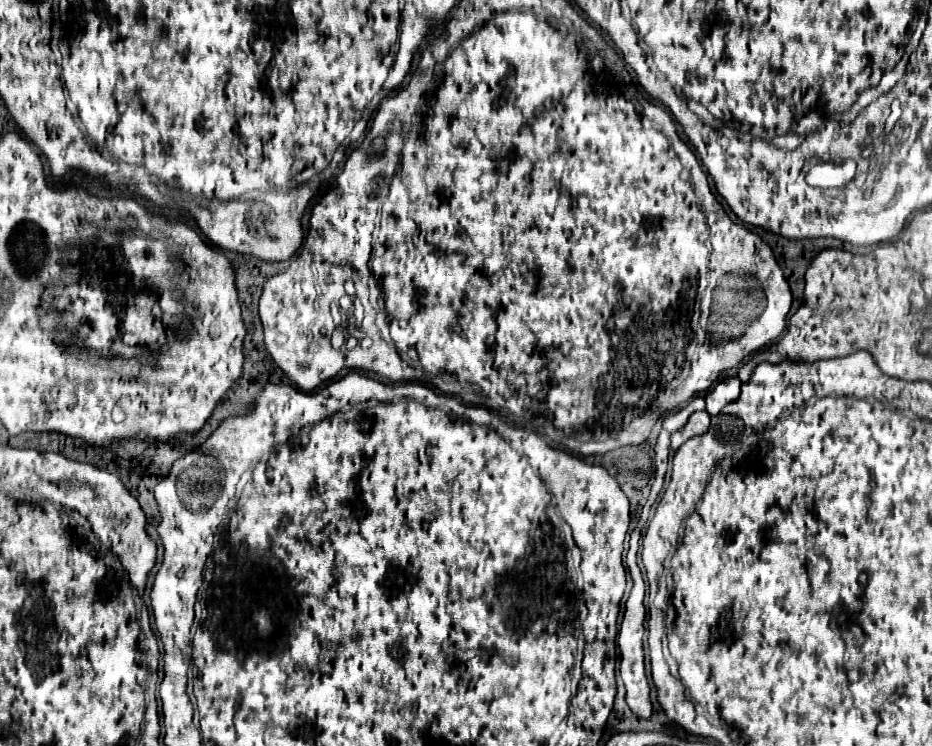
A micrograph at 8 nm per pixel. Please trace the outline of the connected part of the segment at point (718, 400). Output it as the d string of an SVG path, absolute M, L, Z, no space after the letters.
M728 377L720 383L716 383L708 395L706 395L706 411L714 417L720 413L720 409L728 403L732 403L734 399L738 399L740 395L740 379L738 377Z

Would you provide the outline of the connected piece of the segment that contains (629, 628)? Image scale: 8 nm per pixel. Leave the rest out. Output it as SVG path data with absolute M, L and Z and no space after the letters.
M637 526L630 535L629 549L626 555L626 565L632 575L632 591L630 597L626 601L626 611L622 617L622 625L618 631L618 651L620 651L620 677L624 681L626 687L626 703L632 709L632 713L640 719L650 719L652 715L652 701L650 701L650 685L644 673L644 649L642 649L642 641L644 641L644 617L646 617L646 609L644 609L644 593L646 593L646 585L642 579L642 573L637 564L637 553L640 547L640 538L643 526Z

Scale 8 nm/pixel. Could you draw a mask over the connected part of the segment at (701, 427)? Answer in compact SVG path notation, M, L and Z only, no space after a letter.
M706 411L694 413L694 415L688 419L688 423L686 423L680 431L676 431L676 433L672 435L672 449L676 451L676 449L678 449L682 443L686 443L688 439L692 439L692 437L696 437L696 435L700 435L700 433L706 433L708 427L710 427L710 415L708 415Z

